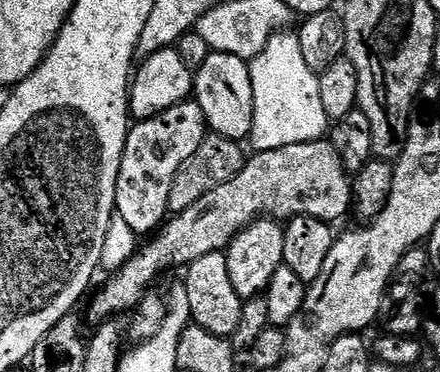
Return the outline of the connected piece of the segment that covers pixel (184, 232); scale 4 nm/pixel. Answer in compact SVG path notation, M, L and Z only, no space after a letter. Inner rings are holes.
M328 139L279 146L279 150L253 152L246 159L244 170L235 174L231 182L215 186L215 190L199 198L195 206L187 206L187 210L170 215L155 235L146 239L134 255L113 272L115 274L106 282L105 288L92 293L89 320L93 326L100 326L117 318L120 312L128 313L136 309L152 289L149 287L168 268L181 270L203 258L203 254L225 252L248 224L254 224L262 217L288 222L297 216L310 216L334 222L350 215L352 203L351 173L345 169L340 154Z

